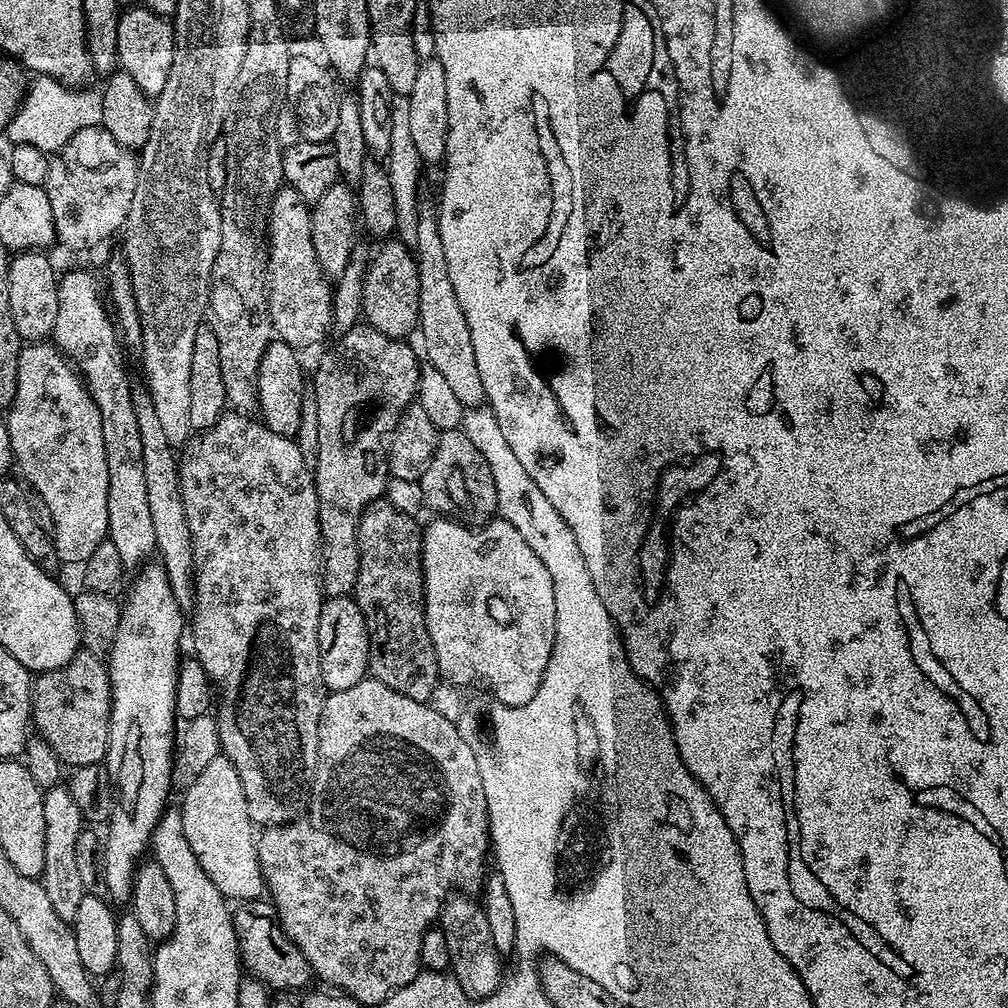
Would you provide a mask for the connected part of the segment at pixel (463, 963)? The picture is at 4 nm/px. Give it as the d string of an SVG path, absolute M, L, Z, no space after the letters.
M460 898L445 900L440 910L439 927L446 934L446 950L450 950L450 972L456 977L458 986L472 1000L482 1000L498 990L500 981L506 975L506 968L500 965L502 953L494 946L494 937L490 934L490 922L486 922L486 914L475 899Z

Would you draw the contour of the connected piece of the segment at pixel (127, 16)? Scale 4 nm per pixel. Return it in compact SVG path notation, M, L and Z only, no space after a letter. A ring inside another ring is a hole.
M143 6L125 7L121 11L118 22L118 64L149 98L162 94L166 74L170 74L170 66L174 62L175 49L176 34L173 25L165 17Z

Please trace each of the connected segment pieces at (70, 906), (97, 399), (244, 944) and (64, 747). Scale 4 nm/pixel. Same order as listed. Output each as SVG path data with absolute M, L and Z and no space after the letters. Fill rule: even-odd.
M64 786L49 788L44 792L42 814L46 817L46 855L42 861L42 875L38 879L46 890L46 895L50 897L50 903L54 906L58 918L70 922L86 895L76 865L78 834L86 827L86 821Z
M68 272L59 277L58 280L60 289L58 290L58 319L54 321L54 330L51 334L51 339L54 341L57 348L68 357L69 361L74 365L77 372L80 374L80 379L84 381L84 385L88 387L88 394L94 406L98 408L98 414L102 414L102 442L106 446L106 470L110 474L110 494L108 495L108 539L114 542L114 546L118 546L118 558L122 558L125 569L136 570L141 566L149 563L150 557L156 552L156 539L154 538L154 521L150 518L150 505L146 499L146 477L142 471L142 434L138 434L138 422L134 418L134 404L132 402L133 387L128 386L128 374L124 370L124 358L122 353L121 343L118 341L118 333L114 325L113 319L110 317L109 311L106 309L105 303L102 301L102 296L96 293L96 284L92 281L92 276L88 272Z
M259 898L246 900L239 905L240 909L232 912L232 925L236 931L236 941L240 947L240 962L243 971L251 979L260 980L272 990L304 990L309 987L308 980L313 979L312 968L306 962L302 950L294 946L294 942L284 933L279 920L276 919L276 910L267 899Z
M78 651L66 666L41 672L32 686L31 727L49 744L61 765L81 768L99 764L108 755L112 687L108 665L86 651Z

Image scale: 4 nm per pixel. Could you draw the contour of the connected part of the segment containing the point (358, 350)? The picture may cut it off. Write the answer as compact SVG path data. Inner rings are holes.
M357 322L335 341L333 348L320 360L316 373L310 376L310 394L318 406L318 458L314 469L318 494L318 522L322 545L322 583L325 597L346 596L355 589L360 565L356 535L360 513L385 495L390 479L385 441L396 431L400 417L416 398L416 387L422 367L407 339L392 340L366 322Z

